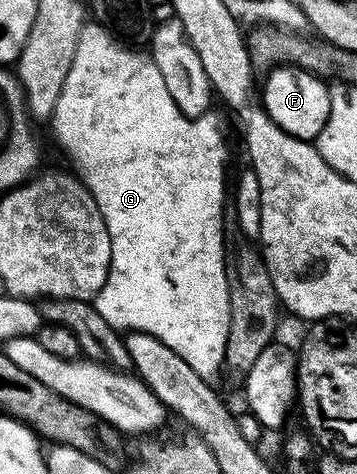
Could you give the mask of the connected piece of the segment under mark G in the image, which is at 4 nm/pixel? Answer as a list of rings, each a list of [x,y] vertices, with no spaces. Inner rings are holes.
[[[92,23],[85,24],[84,33],[80,37],[78,43],[78,51],[74,55],[74,63],[70,75],[66,75],[66,83],[62,87],[62,95],[58,99],[58,107],[54,114],[54,122],[56,121],[56,137],[60,140],[62,148],[68,152],[68,157],[81,169],[78,177],[84,182],[86,188],[93,193],[94,199],[97,200],[97,205],[101,209],[109,229],[110,235],[110,251],[112,252],[112,265],[109,268],[109,277],[105,286],[95,297],[94,304],[98,315],[102,315],[102,319],[106,319],[106,323],[110,323],[118,331],[135,331],[144,334],[145,337],[153,337],[162,343],[166,343],[166,347],[170,347],[170,351],[178,351],[178,355],[182,355],[182,359],[186,359],[186,363],[190,363],[190,367],[194,367],[194,371],[198,371],[198,375],[202,375],[205,379],[212,379],[212,376],[219,371],[220,365],[225,364],[226,354],[228,351],[228,332],[231,327],[232,315],[230,313],[230,291],[228,290],[228,266],[226,264],[226,244],[224,245],[224,196],[229,196],[230,187],[228,191],[228,141],[224,138],[224,125],[215,117],[215,112],[209,111],[203,113],[201,117],[195,119],[182,115],[182,111],[178,111],[178,103],[174,103],[174,99],[170,99],[170,91],[166,91],[166,82],[162,80],[162,71],[158,71],[156,64],[152,62],[151,56],[142,54],[143,52],[137,51],[135,48],[129,47],[127,44],[121,43],[119,40],[111,41],[98,26]]]

